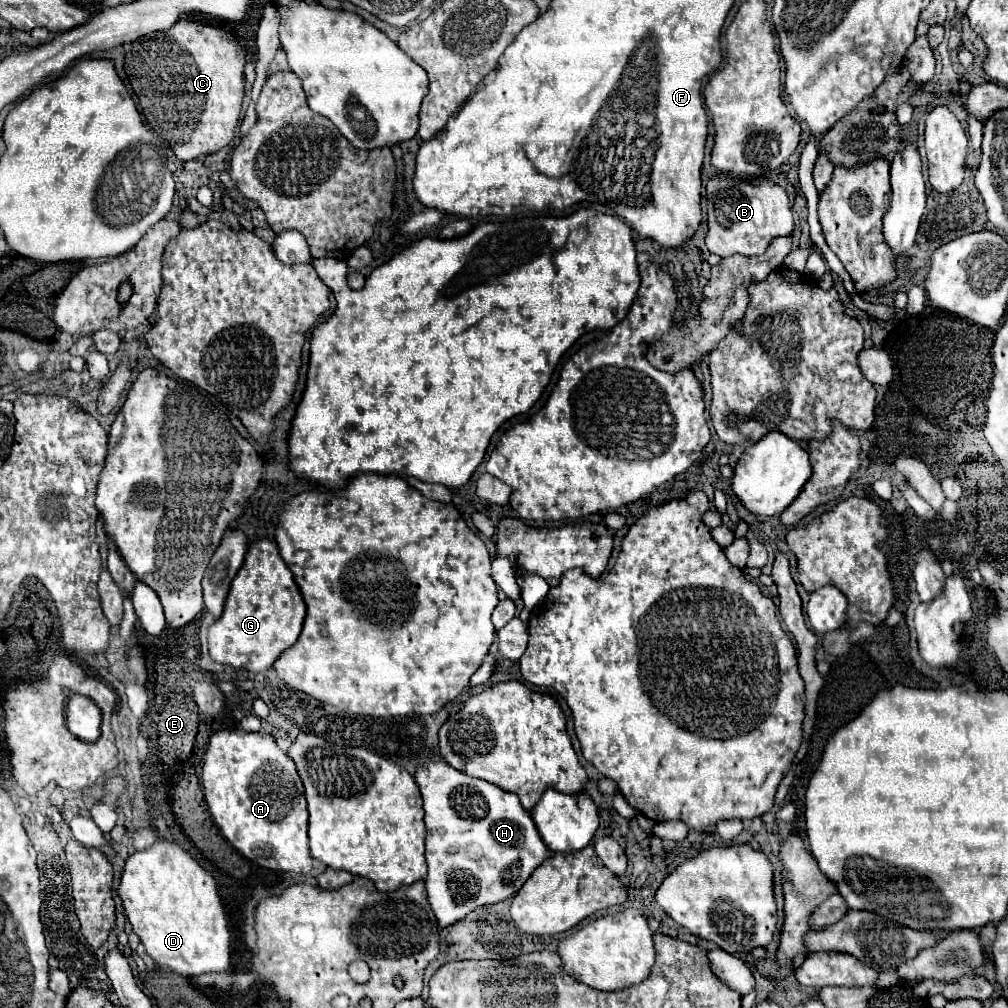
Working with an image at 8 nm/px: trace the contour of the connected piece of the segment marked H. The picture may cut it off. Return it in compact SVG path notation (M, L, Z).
M442 758L420 764L414 780L426 812L426 892L438 928L460 922L478 906L512 898L550 856L530 812L520 806L516 794L504 792L486 780L466 776Z

